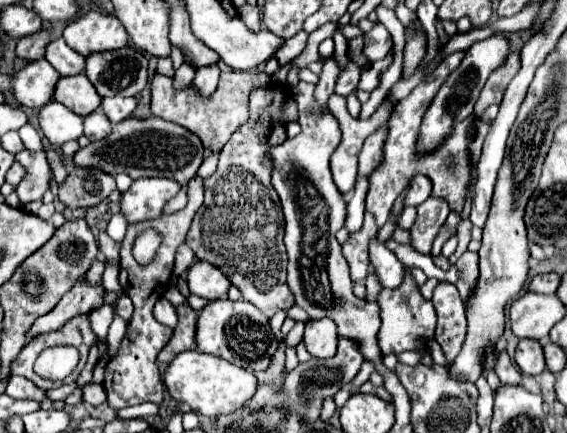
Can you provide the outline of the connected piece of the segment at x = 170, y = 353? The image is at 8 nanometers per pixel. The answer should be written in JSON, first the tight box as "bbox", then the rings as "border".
{"bbox":[158,303,196,363],"border":[[[182,303],[176,307],[176,313],[178,313],[178,325],[174,327],[170,343],[166,343],[166,347],[158,355],[162,363],[170,363],[170,359],[174,359],[182,351],[196,349],[196,341],[194,341],[196,313],[194,309],[188,303]]]}

